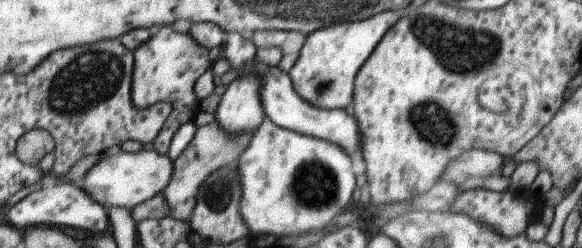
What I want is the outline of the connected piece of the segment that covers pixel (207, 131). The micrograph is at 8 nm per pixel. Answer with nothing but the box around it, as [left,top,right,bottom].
[160,120,251,223]

